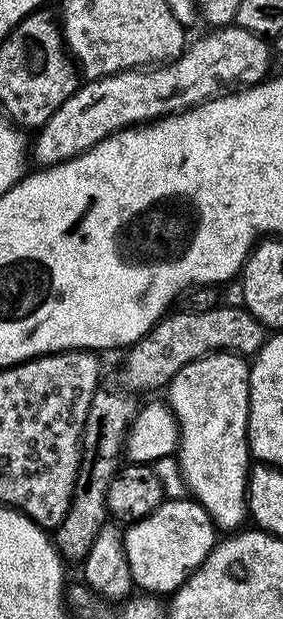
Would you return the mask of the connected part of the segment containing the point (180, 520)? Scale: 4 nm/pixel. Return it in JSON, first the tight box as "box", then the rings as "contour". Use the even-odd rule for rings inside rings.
{"box":[123,497,218,596],"contour":[[[191,497],[165,500],[157,510],[123,531],[124,555],[130,564],[130,576],[141,591],[171,596],[201,564],[218,541],[212,517]]]}

